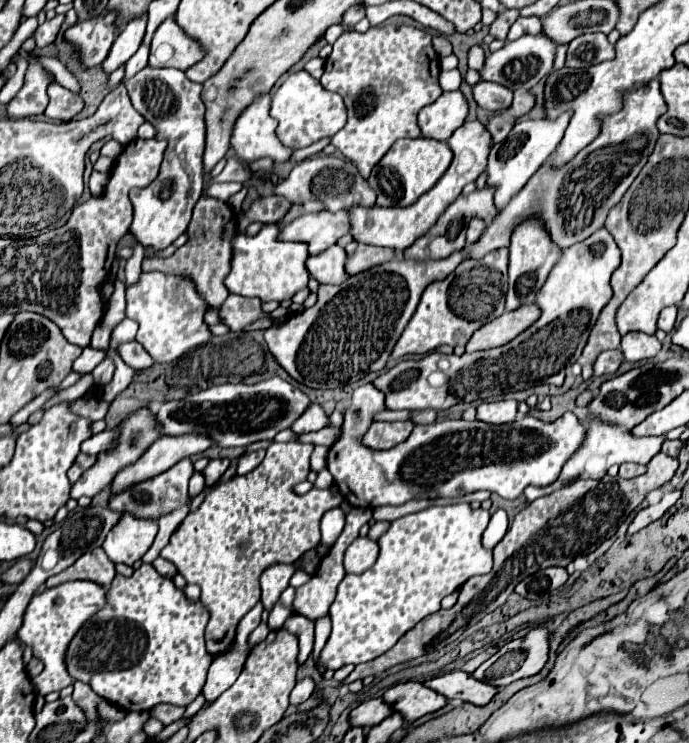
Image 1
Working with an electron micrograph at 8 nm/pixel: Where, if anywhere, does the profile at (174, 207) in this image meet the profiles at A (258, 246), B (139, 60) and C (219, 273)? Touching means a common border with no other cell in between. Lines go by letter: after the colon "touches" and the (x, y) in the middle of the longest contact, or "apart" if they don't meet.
A: apart
B: touches (136, 73)
C: touches (191, 212)

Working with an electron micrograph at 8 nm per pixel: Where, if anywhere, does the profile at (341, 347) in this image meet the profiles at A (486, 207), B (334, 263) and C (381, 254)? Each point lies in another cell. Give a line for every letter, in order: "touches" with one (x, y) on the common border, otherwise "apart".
A: touches (429, 259)
B: touches (335, 284)
C: touches (375, 265)

